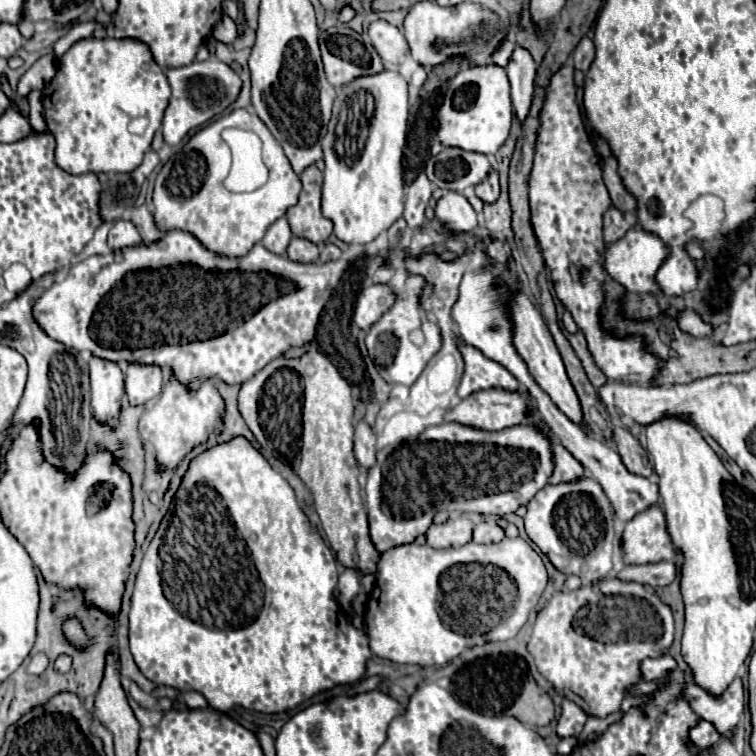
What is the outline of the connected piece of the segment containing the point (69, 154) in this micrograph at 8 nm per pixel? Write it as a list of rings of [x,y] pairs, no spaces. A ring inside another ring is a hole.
[[[85,38],[73,44],[57,62],[57,76],[43,88],[43,112],[49,126],[49,132],[57,140],[55,162],[69,174],[85,174],[85,172],[133,172],[145,152],[151,146],[153,134],[161,128],[163,114],[169,106],[171,90],[165,74],[155,64],[153,56],[149,56],[149,48],[145,44],[137,44],[137,40],[117,40],[117,38]],[[147,116],[149,126],[143,136],[133,136],[127,132],[127,126],[133,118]]]

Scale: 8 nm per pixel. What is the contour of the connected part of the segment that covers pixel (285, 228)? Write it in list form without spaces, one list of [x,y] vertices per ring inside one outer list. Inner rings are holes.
[[[279,218],[277,222],[273,222],[269,226],[269,230],[265,232],[265,236],[263,236],[261,242],[263,242],[263,246],[267,250],[283,256],[285,250],[287,250],[287,246],[289,246],[289,242],[291,242],[291,238],[293,238],[293,232],[291,232],[291,228],[287,224],[287,218]]]

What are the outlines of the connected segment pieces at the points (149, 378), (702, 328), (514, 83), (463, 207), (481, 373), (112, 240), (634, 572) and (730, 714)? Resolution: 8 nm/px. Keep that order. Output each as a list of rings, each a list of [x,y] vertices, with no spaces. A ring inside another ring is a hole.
[[[129,364],[127,366],[127,380],[125,380],[125,392],[131,406],[143,406],[157,398],[163,390],[163,372],[161,368],[153,366],[139,366]]]
[[[687,310],[687,312],[679,314],[679,328],[693,336],[707,336],[711,332],[709,324],[705,324],[695,310]]]
[[[517,48],[513,52],[513,60],[509,62],[507,76],[511,82],[511,100],[515,106],[515,114],[519,122],[525,122],[531,110],[533,102],[533,88],[535,88],[535,74],[537,74],[537,64],[533,62],[531,54],[523,48]]]
[[[447,192],[437,202],[435,218],[449,234],[469,234],[477,226],[475,210],[465,196],[455,192]]]
[[[461,344],[459,348],[465,360],[465,374],[457,390],[461,398],[467,398],[473,392],[491,390],[491,388],[501,388],[509,392],[519,390],[519,382],[515,380],[515,376],[507,372],[501,364],[485,358],[477,348],[469,348],[465,344]]]
[[[117,220],[109,230],[109,246],[111,248],[125,248],[125,246],[137,246],[141,244],[141,236],[137,228],[131,222]]]
[[[667,560],[645,566],[627,566],[619,574],[619,578],[639,584],[649,584],[651,588],[665,588],[677,578],[677,566],[675,562],[667,562]]]
[[[735,678],[727,690],[719,696],[709,694],[695,682],[689,682],[685,688],[687,700],[693,704],[693,710],[707,722],[715,726],[715,730],[735,742],[735,728],[739,726],[743,708],[745,708],[745,690],[739,678]]]

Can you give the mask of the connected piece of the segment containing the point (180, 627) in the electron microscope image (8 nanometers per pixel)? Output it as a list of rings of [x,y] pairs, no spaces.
[[[233,438],[227,444],[215,446],[203,454],[199,454],[191,464],[177,490],[169,514],[163,518],[155,538],[151,540],[141,568],[137,572],[135,590],[131,598],[129,612],[129,642],[131,654],[139,666],[139,670],[155,684],[173,686],[177,690],[197,690],[201,692],[209,706],[219,712],[227,712],[233,706],[243,706],[247,710],[257,710],[265,714],[293,710],[305,700],[327,692],[335,686],[349,686],[359,682],[365,676],[367,660],[371,658],[369,638],[363,630],[351,624],[349,614],[335,598],[337,588],[337,564],[329,544],[313,530],[309,518],[301,512],[299,502],[287,484],[287,480],[275,472],[269,462],[245,440]]]

